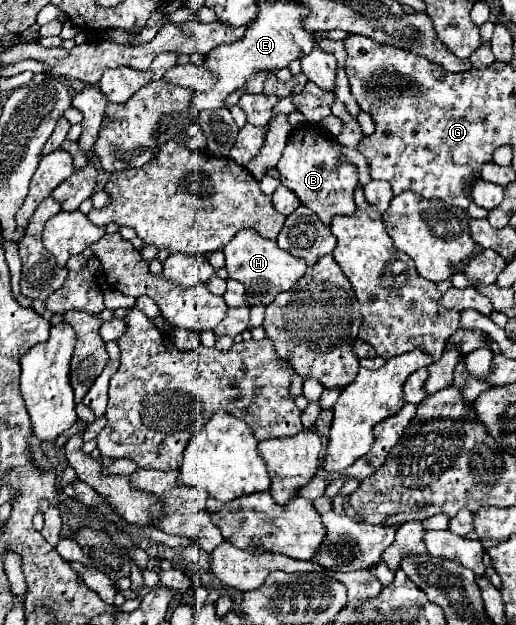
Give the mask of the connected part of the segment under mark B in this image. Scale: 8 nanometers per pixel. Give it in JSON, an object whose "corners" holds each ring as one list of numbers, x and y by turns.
{"corners":[[304,123,296,127,276,169,280,171,280,183,292,189,302,205,316,213,316,217,326,227,336,215,354,215,354,189,358,183,358,169,346,161,346,157,340,153,340,143,330,137,320,125]]}

